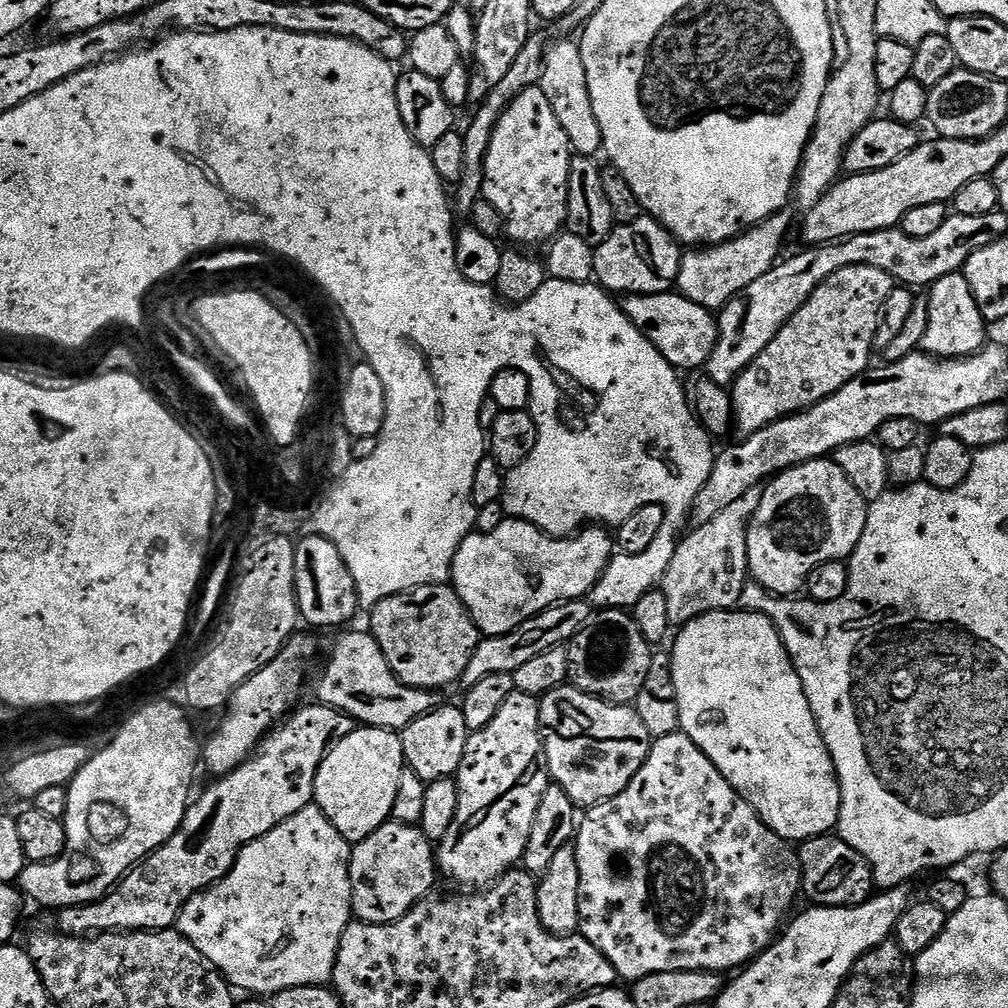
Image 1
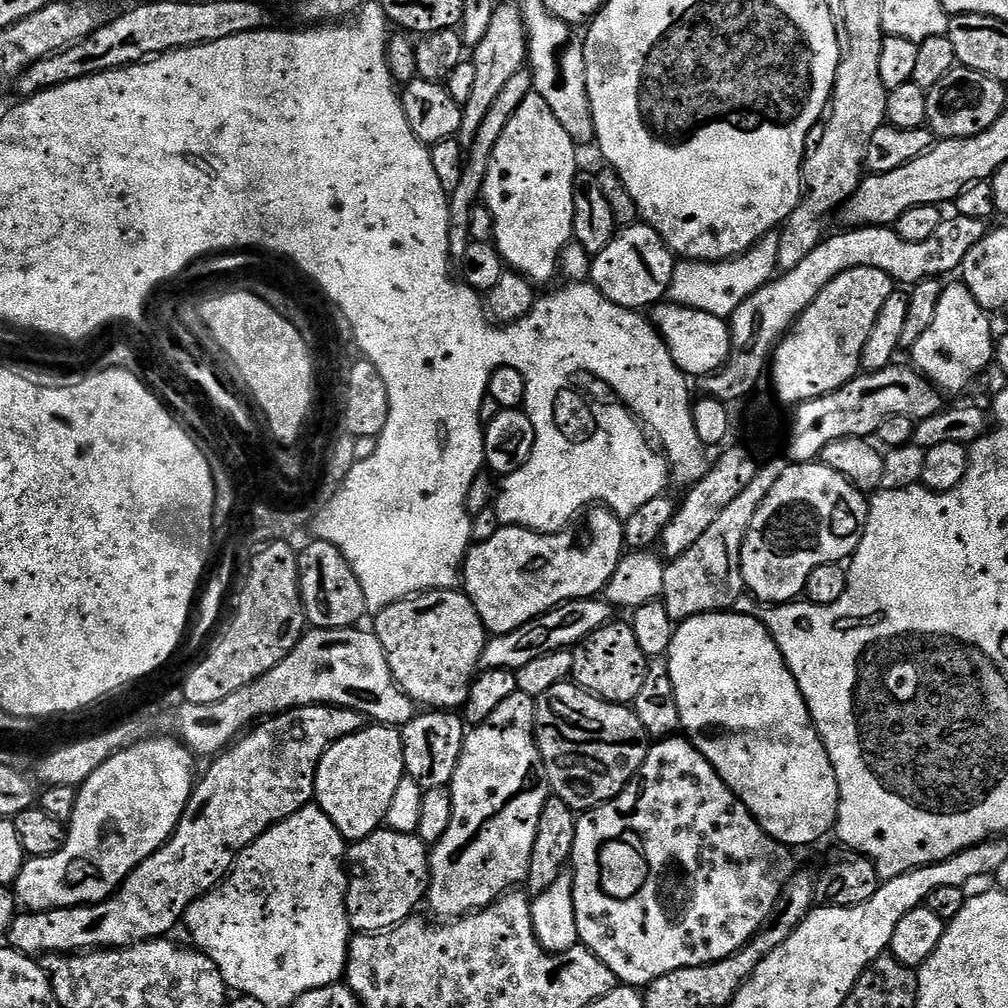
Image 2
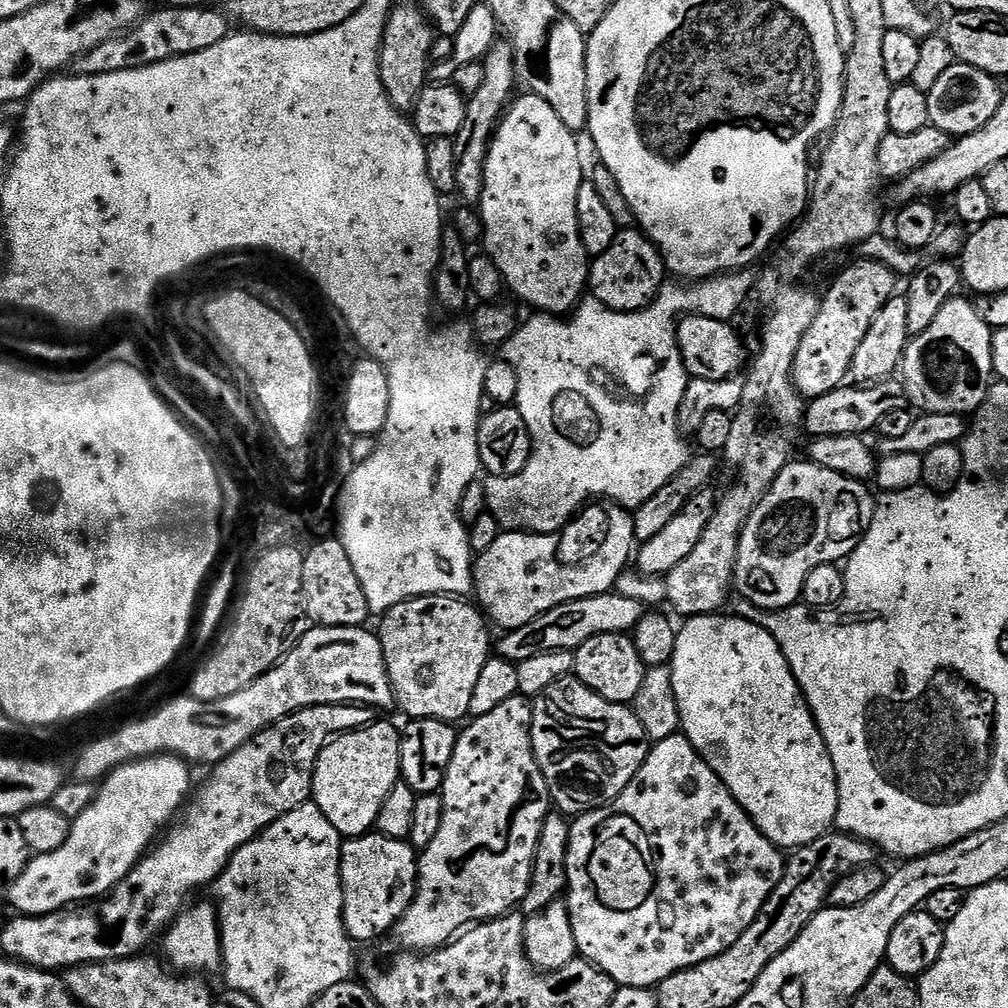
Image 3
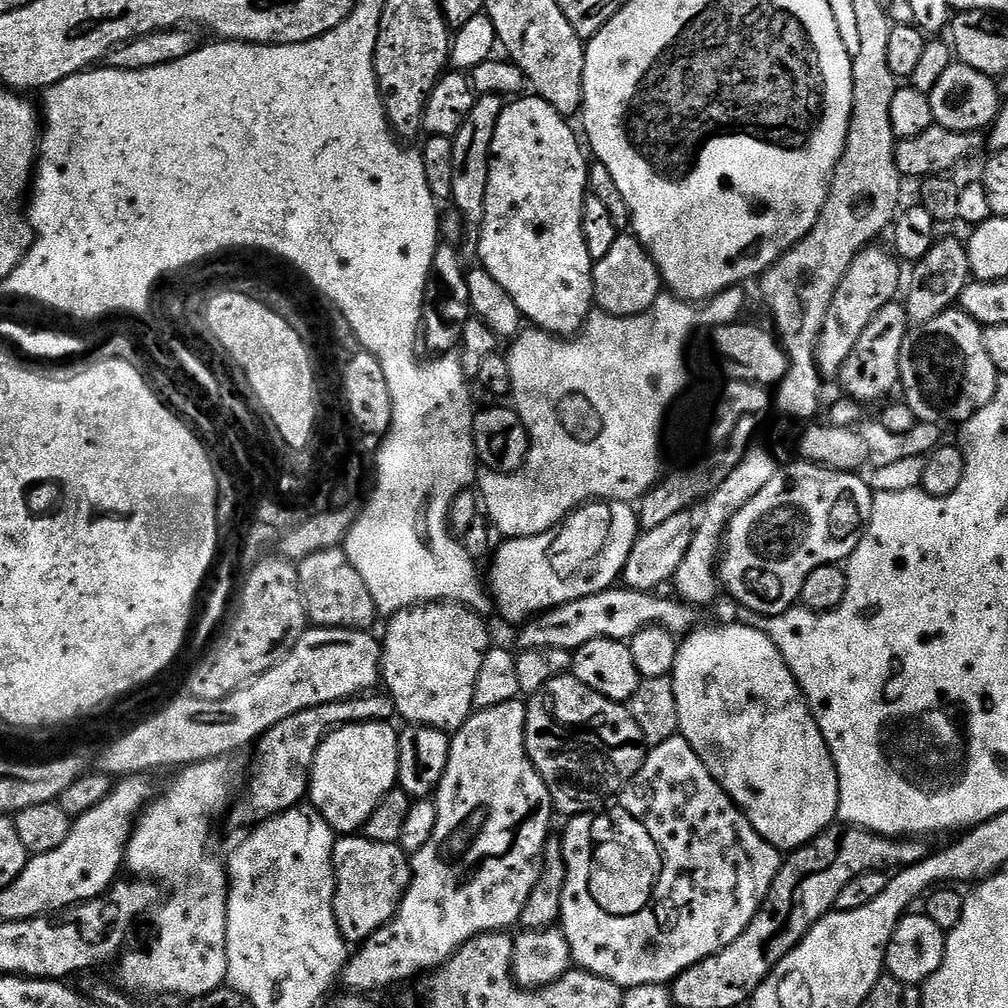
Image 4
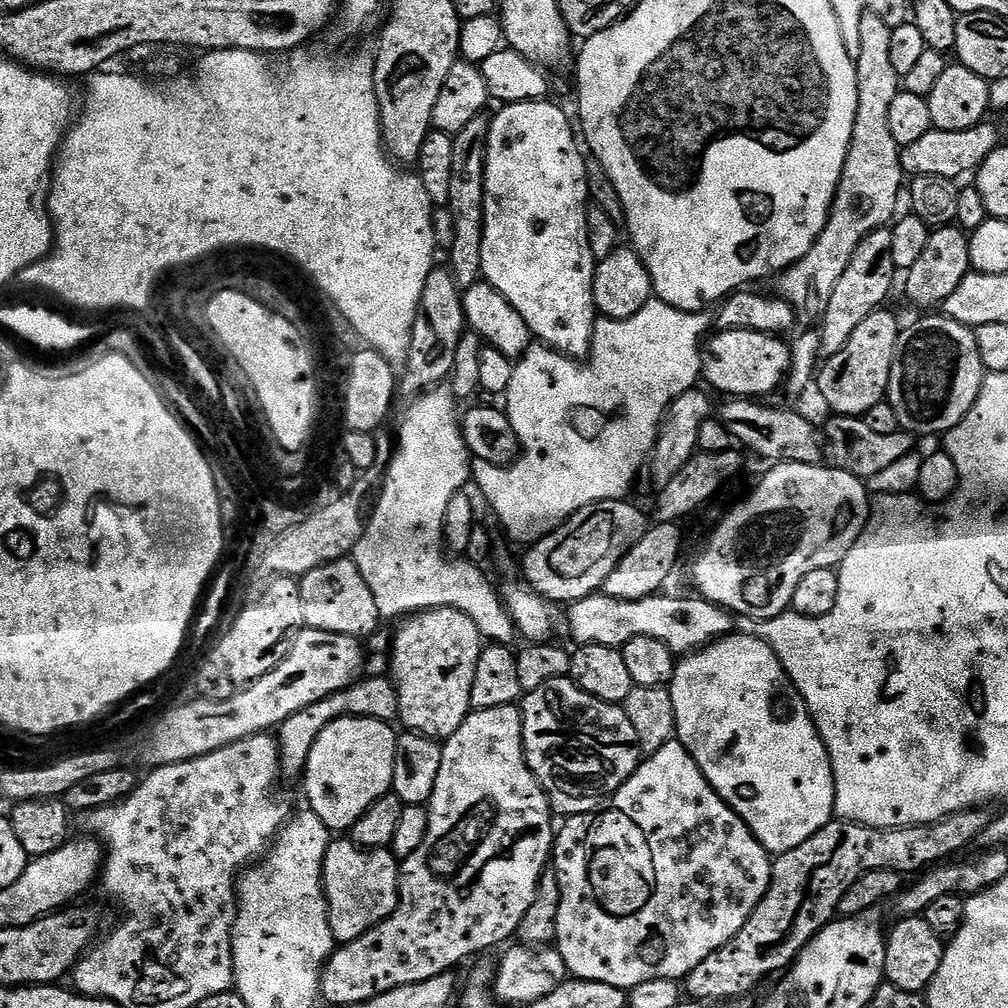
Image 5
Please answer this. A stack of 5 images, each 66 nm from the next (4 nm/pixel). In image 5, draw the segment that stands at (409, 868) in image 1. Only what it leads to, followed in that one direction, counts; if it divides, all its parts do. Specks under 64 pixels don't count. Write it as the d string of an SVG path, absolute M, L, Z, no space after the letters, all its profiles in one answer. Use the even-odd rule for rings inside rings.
M348 838L329 843L324 859L324 896L328 899L330 930L343 946L366 935L398 906L402 864L388 848L361 848Z

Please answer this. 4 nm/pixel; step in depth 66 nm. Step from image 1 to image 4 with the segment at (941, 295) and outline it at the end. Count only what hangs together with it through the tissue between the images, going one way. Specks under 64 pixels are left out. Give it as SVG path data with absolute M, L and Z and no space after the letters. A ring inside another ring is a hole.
M949 310L938 314L931 322L917 324L906 334L906 342L902 342L898 388L901 393L904 391L903 403L910 406L921 424L962 425L994 398L997 381L994 362L990 362L990 354L986 354L984 328L965 312Z

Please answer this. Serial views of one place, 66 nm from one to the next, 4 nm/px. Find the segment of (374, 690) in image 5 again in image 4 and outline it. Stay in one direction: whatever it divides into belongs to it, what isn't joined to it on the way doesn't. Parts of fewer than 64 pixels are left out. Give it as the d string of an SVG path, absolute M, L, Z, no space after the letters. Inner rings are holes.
M361 694L346 700L335 700L319 704L313 708L302 710L266 730L256 741L252 756L252 773L248 776L248 800L244 800L232 816L240 824L255 826L279 812L285 812L297 807L300 800L309 795L312 783L312 767L314 758L320 749L320 743L331 734L335 728L343 728L345 724L353 723L357 718L368 722L388 722L396 716L396 707L391 696L387 694Z

